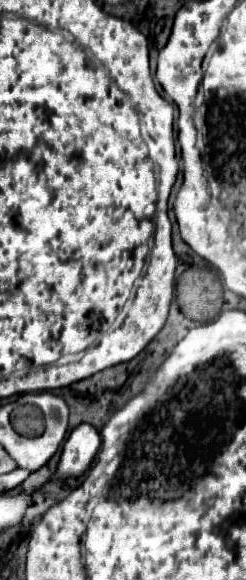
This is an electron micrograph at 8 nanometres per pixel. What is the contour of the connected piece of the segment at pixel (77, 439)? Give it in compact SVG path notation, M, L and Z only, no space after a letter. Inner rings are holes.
M90 424L76 426L70 432L68 440L64 442L62 456L56 466L56 472L52 474L52 480L66 480L66 478L82 476L92 464L98 448L100 448L98 430Z

